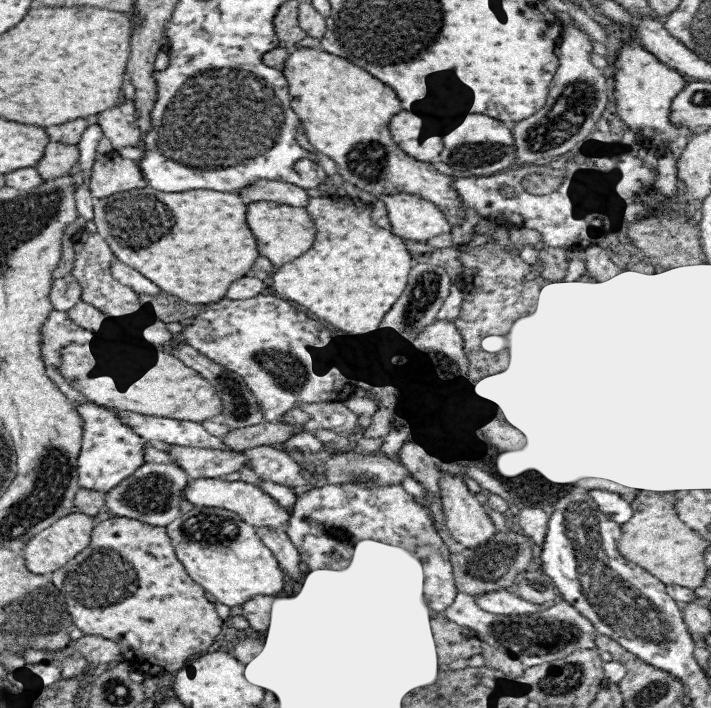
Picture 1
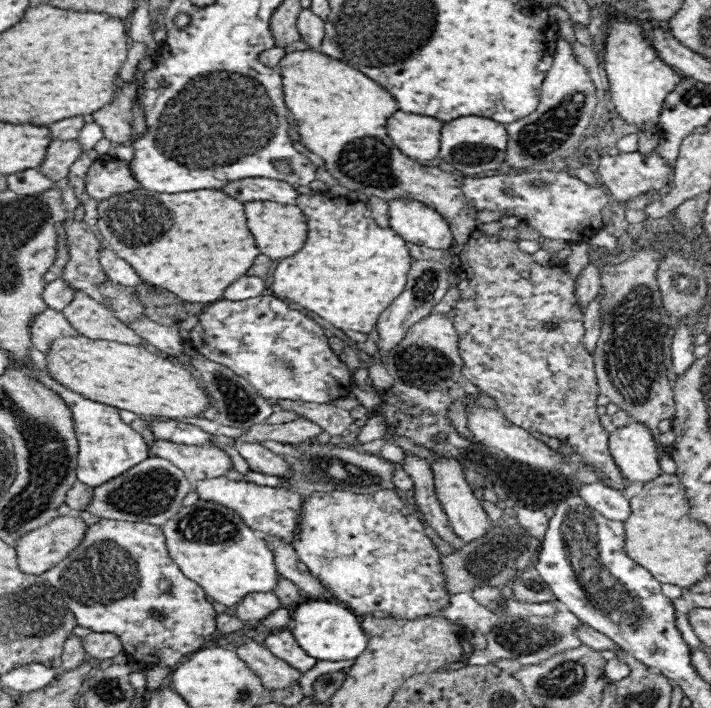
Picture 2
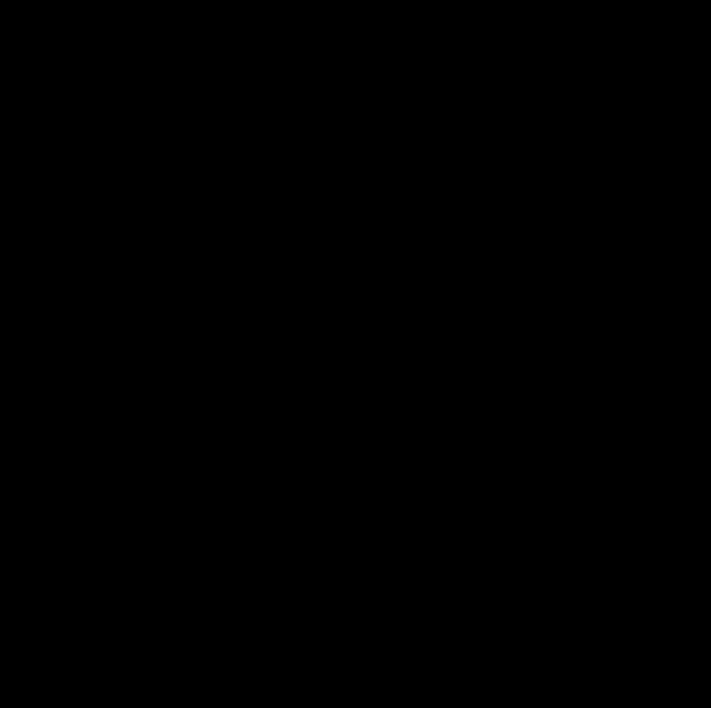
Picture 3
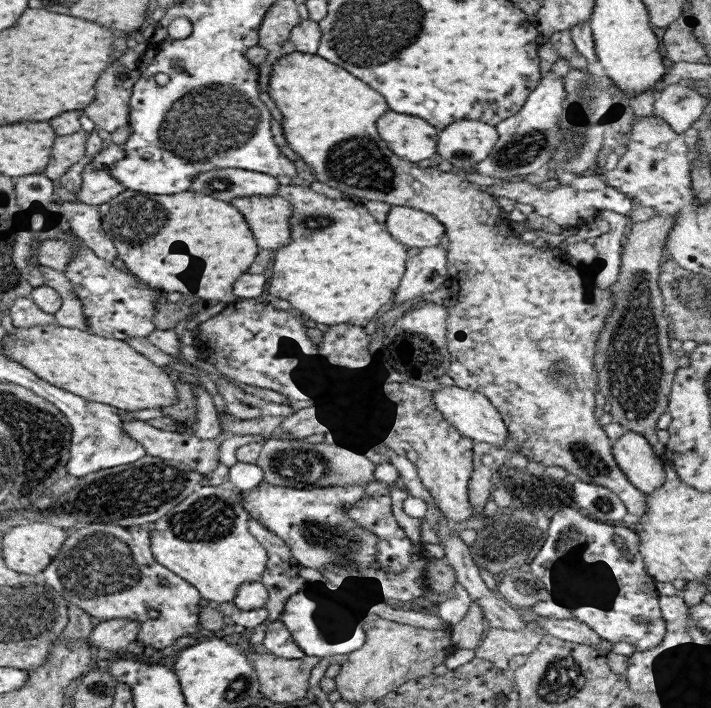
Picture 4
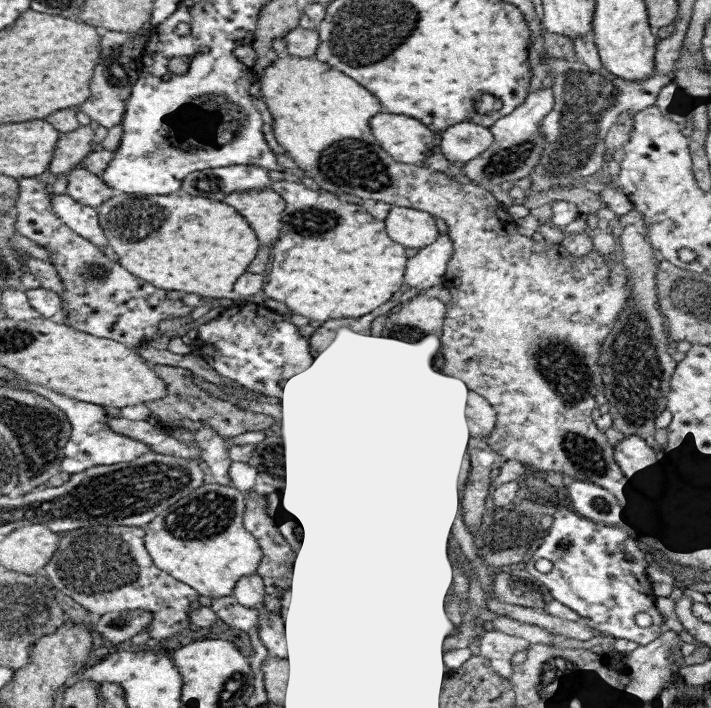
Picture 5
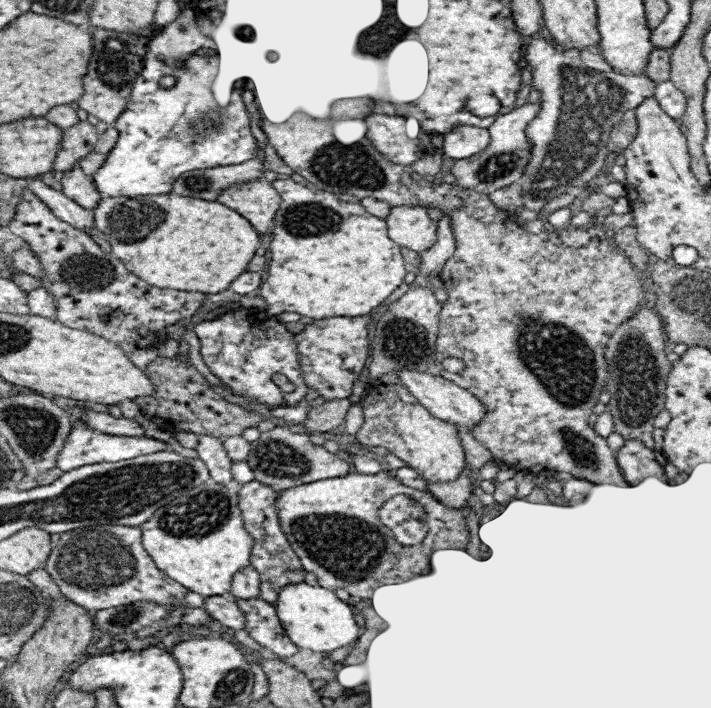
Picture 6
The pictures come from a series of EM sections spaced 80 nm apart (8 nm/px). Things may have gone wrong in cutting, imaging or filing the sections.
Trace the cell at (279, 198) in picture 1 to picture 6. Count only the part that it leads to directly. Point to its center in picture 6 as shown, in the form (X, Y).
(204, 184)

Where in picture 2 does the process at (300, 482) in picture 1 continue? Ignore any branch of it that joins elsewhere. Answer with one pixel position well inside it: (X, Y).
(259, 459)

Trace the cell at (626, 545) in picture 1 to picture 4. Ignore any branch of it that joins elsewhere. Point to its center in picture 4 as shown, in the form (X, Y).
(679, 537)

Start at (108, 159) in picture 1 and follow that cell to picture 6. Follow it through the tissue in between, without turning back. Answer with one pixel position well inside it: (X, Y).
(75, 186)

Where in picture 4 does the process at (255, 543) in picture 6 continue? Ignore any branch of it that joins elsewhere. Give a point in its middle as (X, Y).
(281, 579)

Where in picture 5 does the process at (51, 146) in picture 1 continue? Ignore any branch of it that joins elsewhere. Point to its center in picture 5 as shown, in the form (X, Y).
(73, 146)

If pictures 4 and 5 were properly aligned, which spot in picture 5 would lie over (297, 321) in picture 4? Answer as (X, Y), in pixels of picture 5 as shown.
(297, 321)

